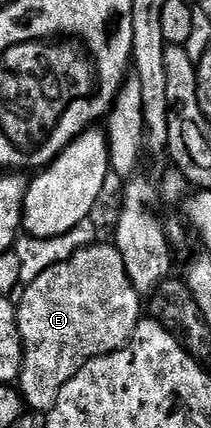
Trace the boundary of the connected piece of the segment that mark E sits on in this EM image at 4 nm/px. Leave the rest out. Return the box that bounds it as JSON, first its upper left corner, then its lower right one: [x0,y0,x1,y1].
[16,241,143,412]

